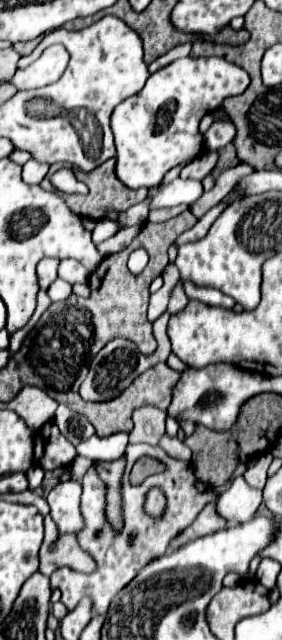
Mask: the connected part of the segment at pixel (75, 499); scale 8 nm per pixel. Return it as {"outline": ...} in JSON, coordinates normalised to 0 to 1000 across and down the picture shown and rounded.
{"outline":[[[277,752],[206,755],[177,767],[177,805],[227,833],[270,833],[291,823],[284,773],[291,758]]]}

